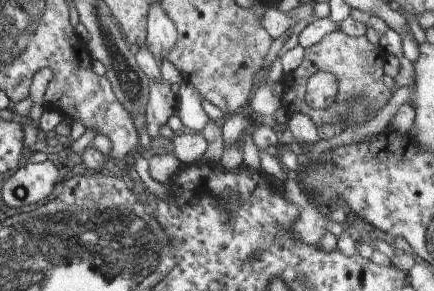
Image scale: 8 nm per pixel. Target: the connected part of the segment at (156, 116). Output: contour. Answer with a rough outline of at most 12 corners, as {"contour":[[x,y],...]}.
{"contour":[[148,79],[141,123],[150,138],[175,114],[175,96],[164,81]]}

